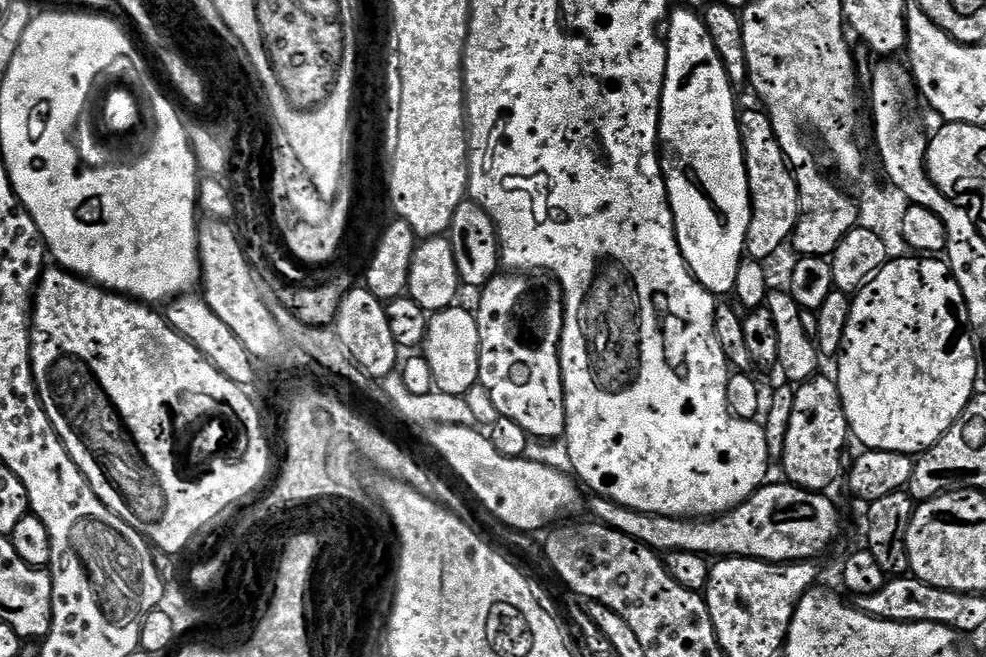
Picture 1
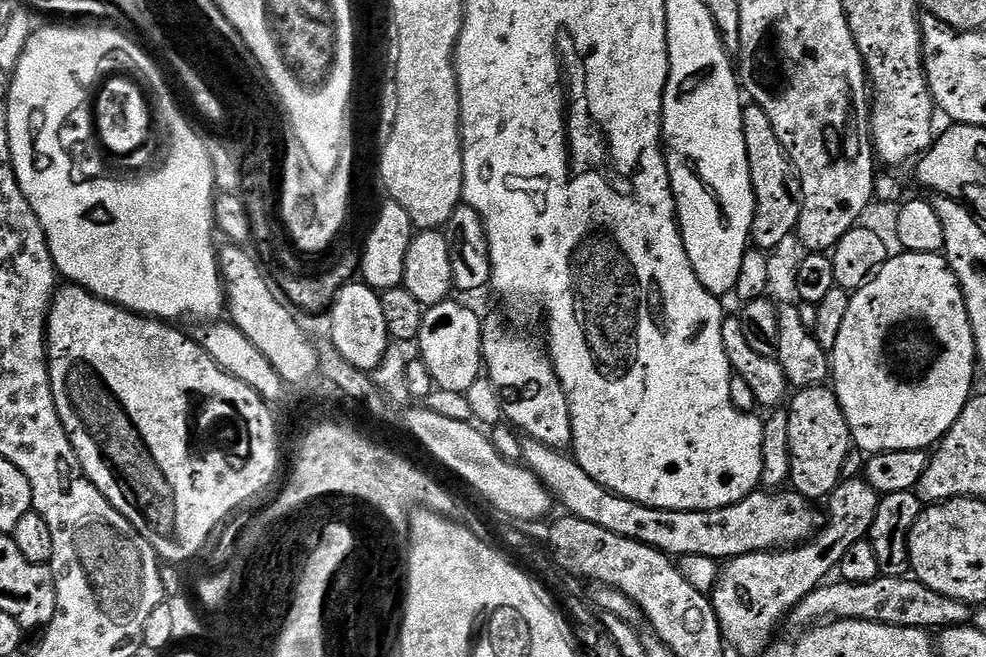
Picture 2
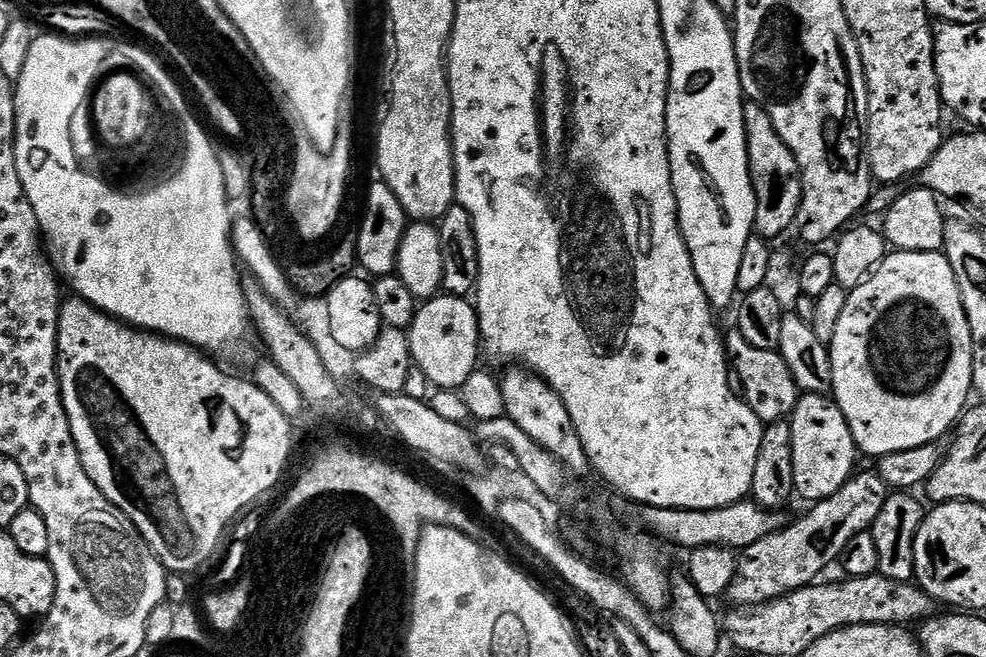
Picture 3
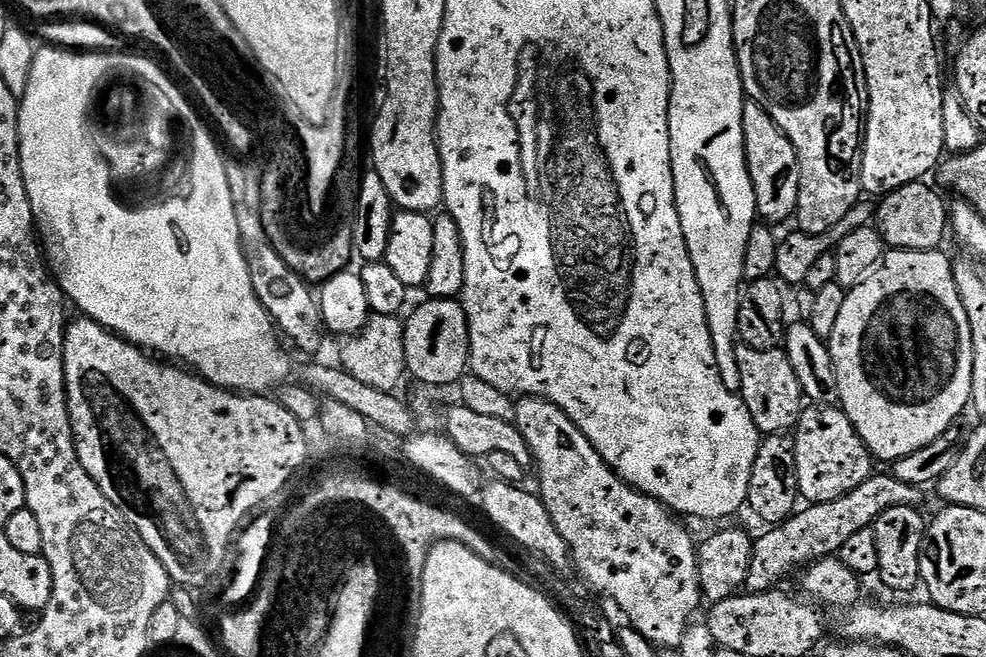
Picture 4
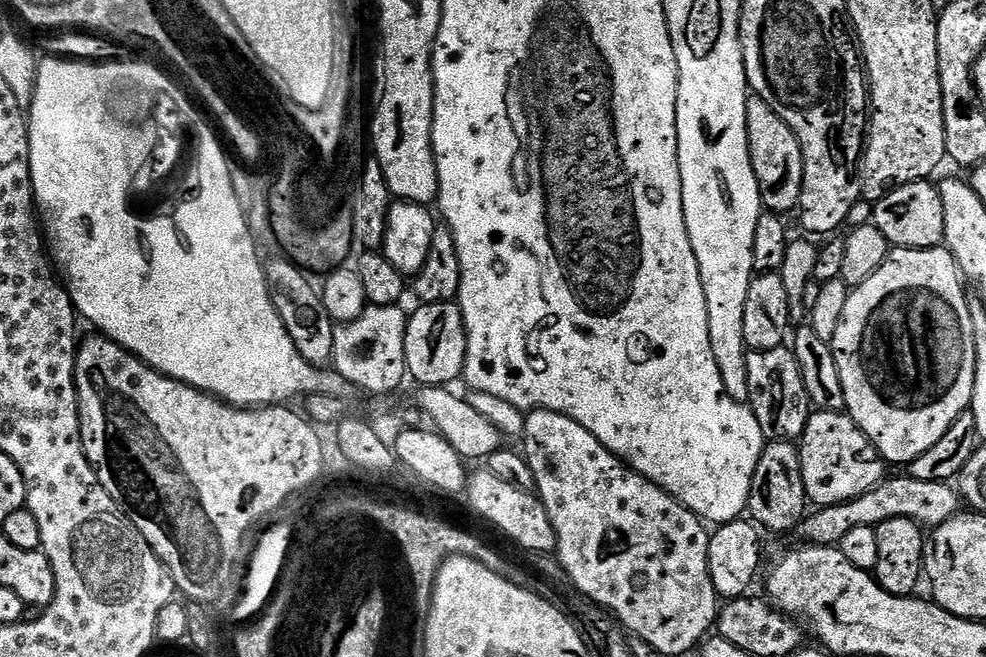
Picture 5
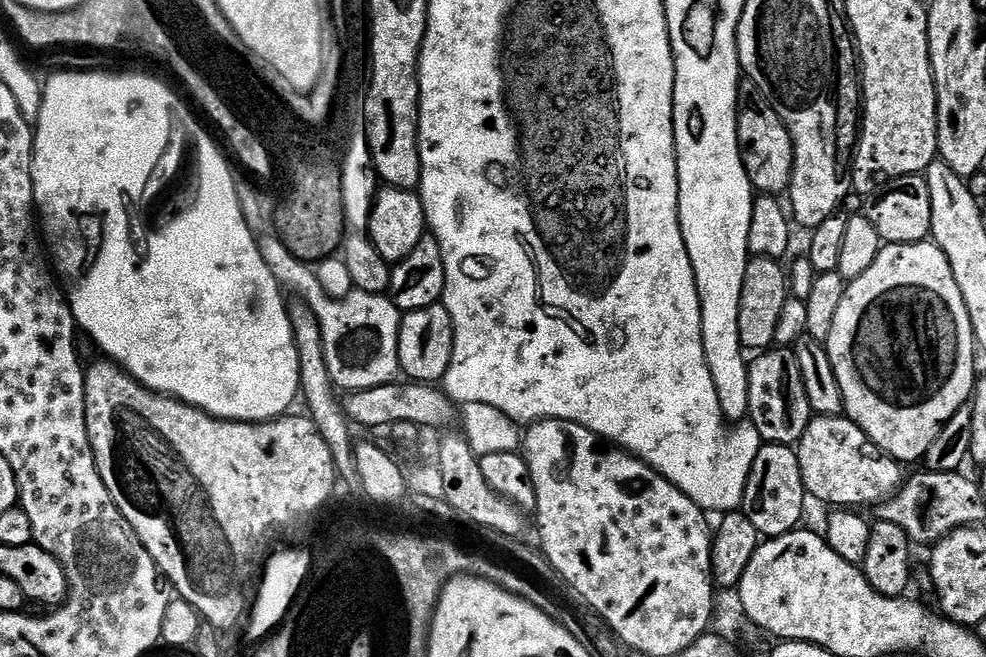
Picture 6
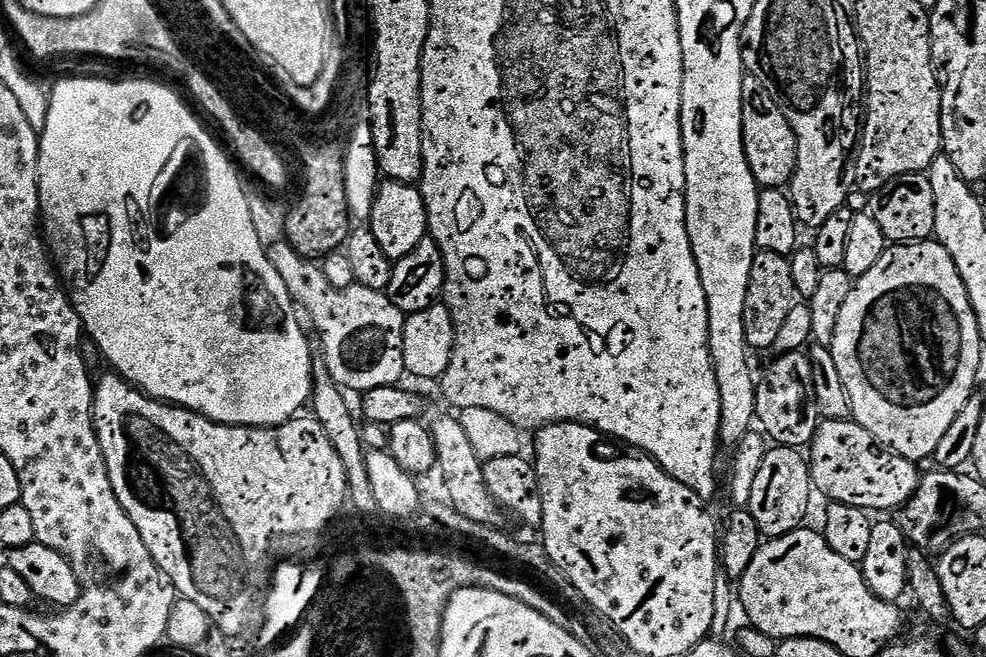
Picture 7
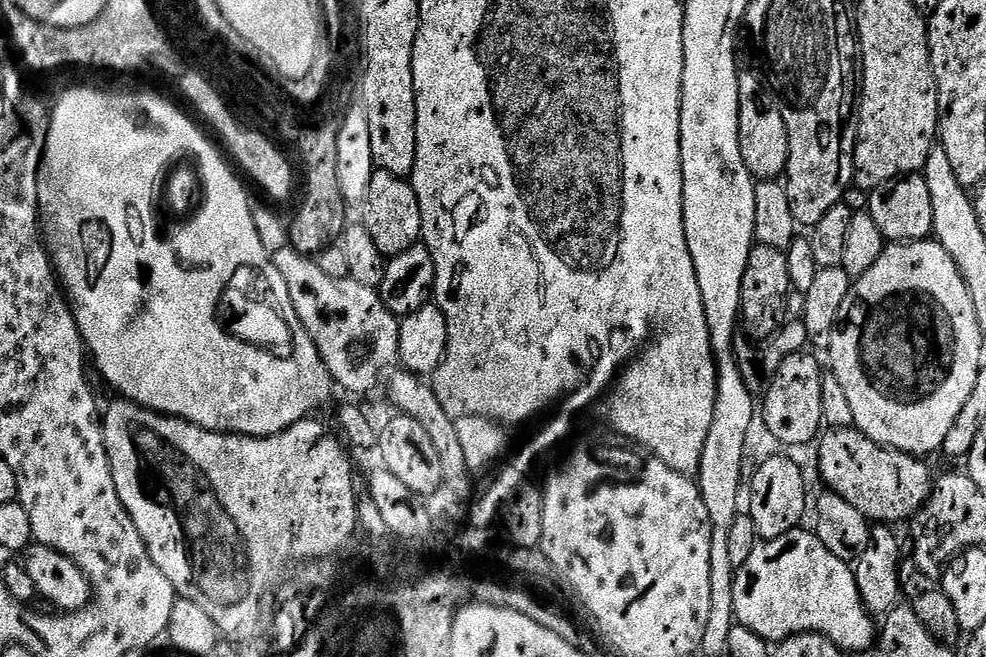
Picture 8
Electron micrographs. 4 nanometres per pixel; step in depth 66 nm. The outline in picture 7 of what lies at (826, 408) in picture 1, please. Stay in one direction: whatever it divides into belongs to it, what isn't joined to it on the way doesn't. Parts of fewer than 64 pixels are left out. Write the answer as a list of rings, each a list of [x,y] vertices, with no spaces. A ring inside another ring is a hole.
[[[849,418],[846,420],[821,419],[816,425],[816,433],[810,445],[810,467],[812,470],[812,486],[817,493],[829,496],[828,500],[837,504],[849,504],[851,507],[863,510],[880,512],[876,514],[888,514],[893,510],[899,510],[911,500],[920,485],[921,469],[913,461],[902,458],[887,448],[877,444],[869,432],[861,424]]]

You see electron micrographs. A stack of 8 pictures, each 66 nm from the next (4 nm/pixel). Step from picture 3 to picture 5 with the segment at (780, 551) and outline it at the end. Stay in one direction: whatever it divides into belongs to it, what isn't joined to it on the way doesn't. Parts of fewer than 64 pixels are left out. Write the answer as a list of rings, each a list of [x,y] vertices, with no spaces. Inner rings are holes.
[[[907,474],[901,475],[901,480],[885,478],[876,488],[870,489],[844,504],[829,504],[815,509],[816,513],[805,515],[799,525],[798,532],[805,536],[808,544],[823,544],[825,546],[839,545],[841,538],[855,527],[875,528],[876,525],[892,517],[905,516],[916,521],[925,529],[931,530],[946,522],[958,511],[958,492],[951,483],[922,482]]]

